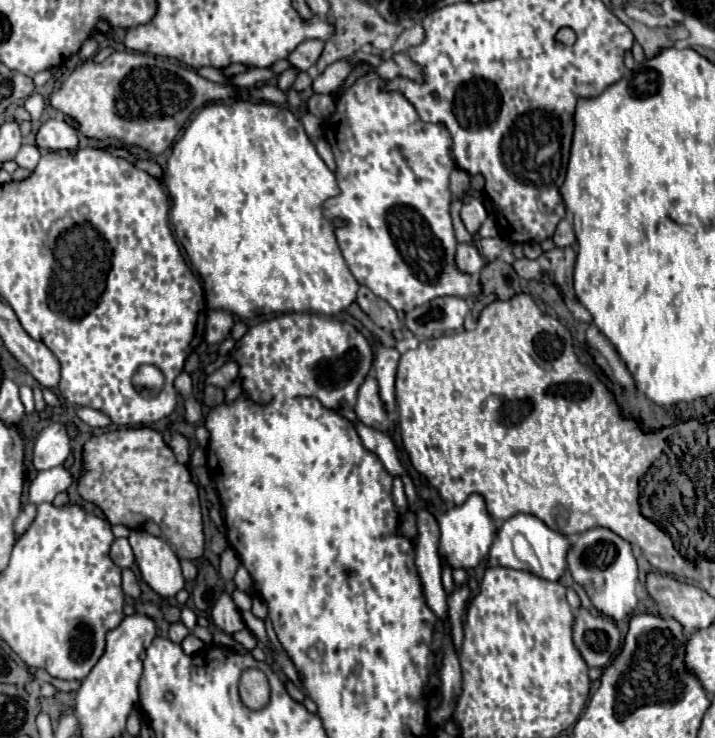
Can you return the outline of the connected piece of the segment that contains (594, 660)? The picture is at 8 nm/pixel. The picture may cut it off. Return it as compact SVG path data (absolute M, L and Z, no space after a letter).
M584 606L574 612L572 640L590 668L606 668L620 650L620 632L614 620L608 616L594 616Z

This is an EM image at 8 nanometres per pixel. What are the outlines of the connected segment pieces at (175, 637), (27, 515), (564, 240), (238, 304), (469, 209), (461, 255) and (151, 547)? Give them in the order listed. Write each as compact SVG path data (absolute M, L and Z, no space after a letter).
M174 622L174 624L172 624L172 628L170 628L170 632L168 632L168 638L170 638L172 642L180 644L188 634L190 634L190 630L188 630L182 622Z
M26 504L26 506L20 510L20 516L18 516L16 522L14 522L14 530L16 530L16 534L26 532L34 518L36 518L36 506L34 506L34 504Z
M560 220L554 236L552 236L554 244L558 248L564 248L564 246L572 246L576 242L576 236L574 236L574 228L572 228L572 222L568 220Z
M238 100L234 104L208 104L204 106L196 118L188 124L184 130L184 136L174 144L172 154L168 158L166 166L166 176L164 184L168 188L168 194L172 198L172 208L170 208L170 222L174 226L174 234L180 236L180 242L192 262L192 266L198 270L198 274L204 280L204 294L206 294L206 304L210 310L228 310L236 316L244 318L254 318L266 314L266 308L272 312L312 312L324 316L336 316L342 310L346 310L354 300L358 292L358 282L348 270L342 252L338 248L334 230L342 226L340 220L326 220L322 214L322 204L330 196L338 196L340 188L336 184L334 172L324 164L324 160L318 156L312 140L306 136L300 120L288 110L288 108L278 108L272 104L264 102L246 102Z
M466 196L462 202L464 202L462 210L460 210L462 222L470 234L476 234L480 230L482 222L486 220L486 208L480 200L476 200L472 196Z
M458 244L454 260L456 260L456 268L460 268L460 272L468 272L470 276L476 276L486 264L480 252L470 244Z
M132 530L128 540L144 582L164 598L176 596L176 592L184 588L186 580L182 576L178 556L168 546L168 542L150 536L144 530Z

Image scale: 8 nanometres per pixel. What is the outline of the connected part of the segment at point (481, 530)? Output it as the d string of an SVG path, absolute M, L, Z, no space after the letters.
M470 494L464 504L450 508L446 514L438 518L438 524L440 524L440 534L442 534L440 556L446 558L452 568L478 566L486 558L496 536L496 520L490 516L486 508L486 500L480 494Z

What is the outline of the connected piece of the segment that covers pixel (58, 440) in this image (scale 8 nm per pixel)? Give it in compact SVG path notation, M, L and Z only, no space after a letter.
M54 422L40 432L34 444L34 468L48 470L54 466L62 466L62 462L70 454L70 436L64 422Z

